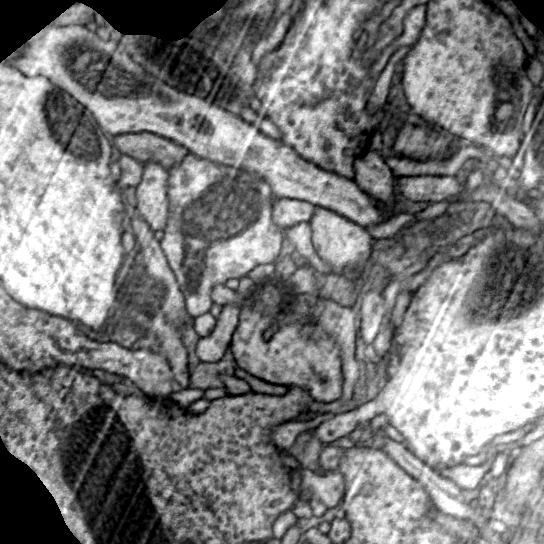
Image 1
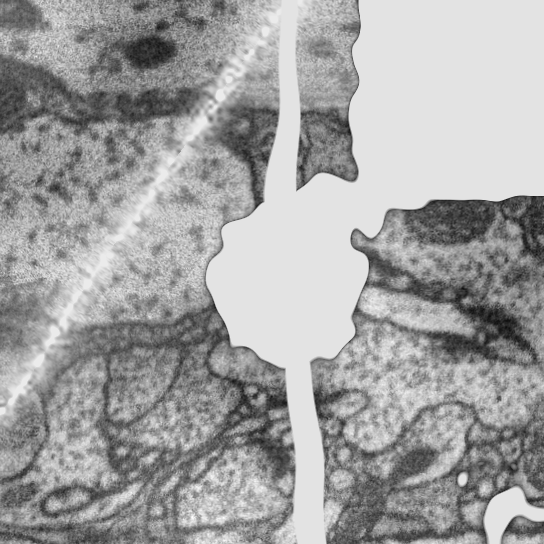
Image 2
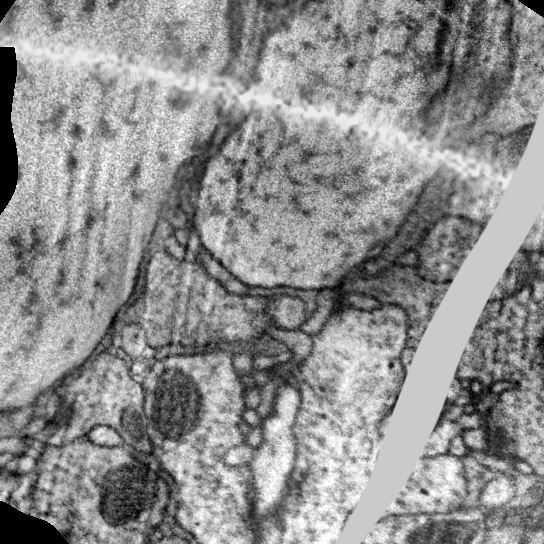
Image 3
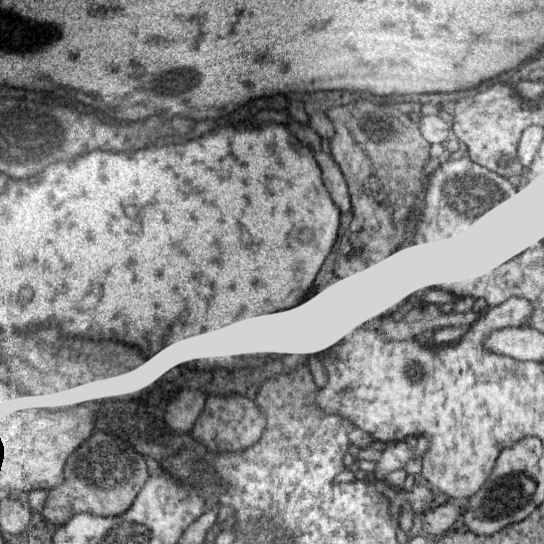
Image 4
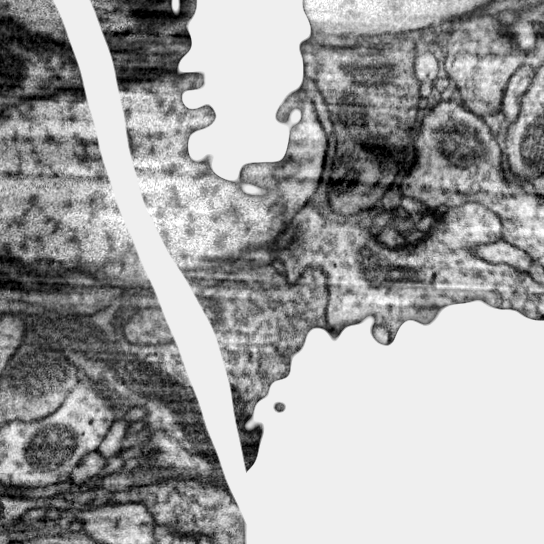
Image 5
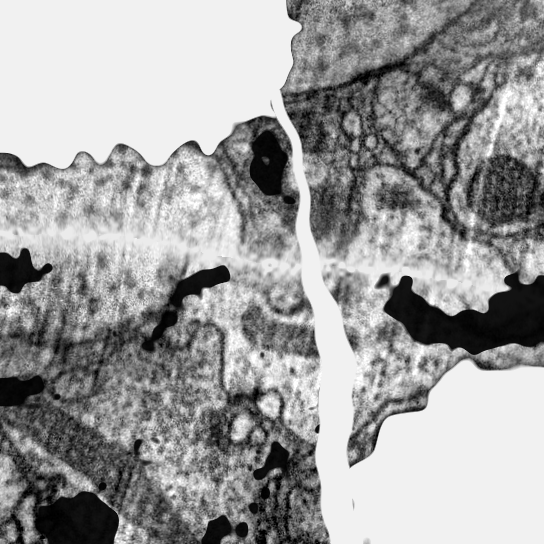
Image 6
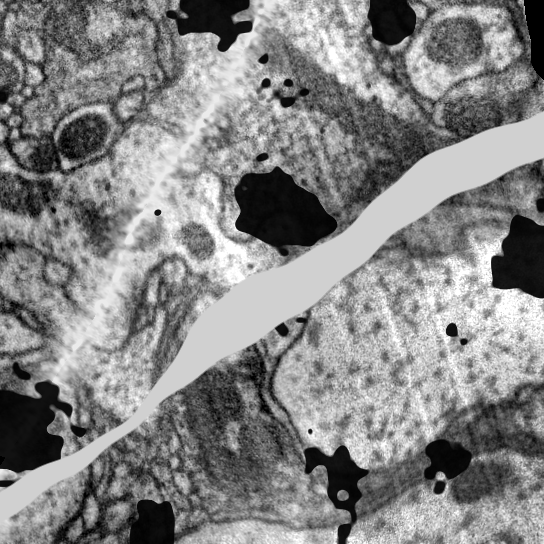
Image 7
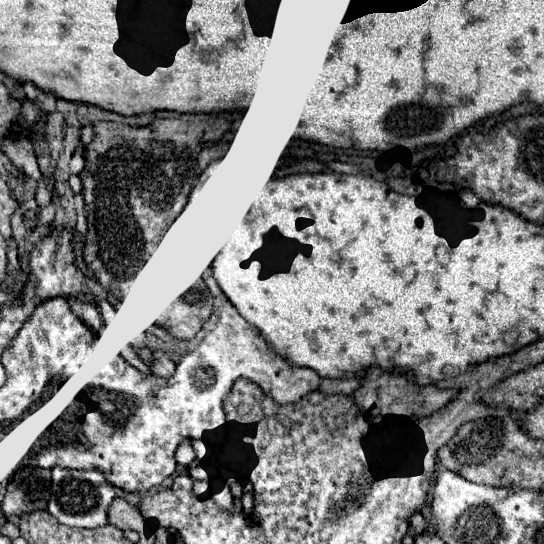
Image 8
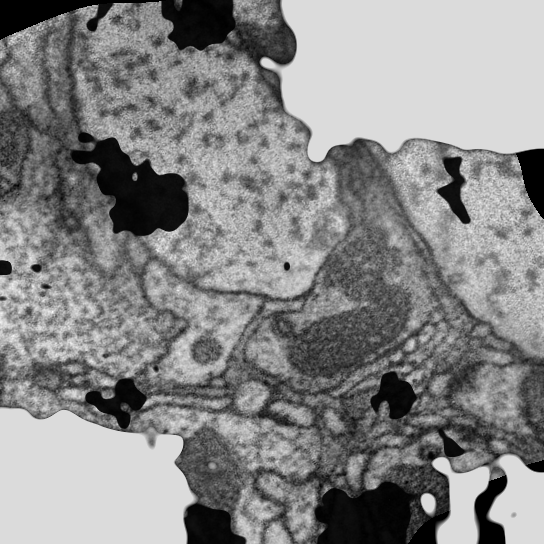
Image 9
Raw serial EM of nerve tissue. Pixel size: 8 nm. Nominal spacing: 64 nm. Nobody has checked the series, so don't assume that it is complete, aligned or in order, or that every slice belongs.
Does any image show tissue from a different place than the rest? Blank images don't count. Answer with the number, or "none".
1

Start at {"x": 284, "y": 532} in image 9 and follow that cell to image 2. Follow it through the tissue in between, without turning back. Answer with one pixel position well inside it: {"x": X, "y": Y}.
{"x": 406, "y": 309}

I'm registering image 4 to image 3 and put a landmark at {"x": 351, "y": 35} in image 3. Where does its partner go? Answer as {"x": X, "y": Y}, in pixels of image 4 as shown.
{"x": 58, "y": 224}

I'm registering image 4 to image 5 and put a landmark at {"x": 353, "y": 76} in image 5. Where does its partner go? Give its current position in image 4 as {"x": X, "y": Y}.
{"x": 361, "y": 135}

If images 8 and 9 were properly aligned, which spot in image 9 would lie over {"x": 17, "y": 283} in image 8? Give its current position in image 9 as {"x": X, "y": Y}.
{"x": 349, "y": 460}

